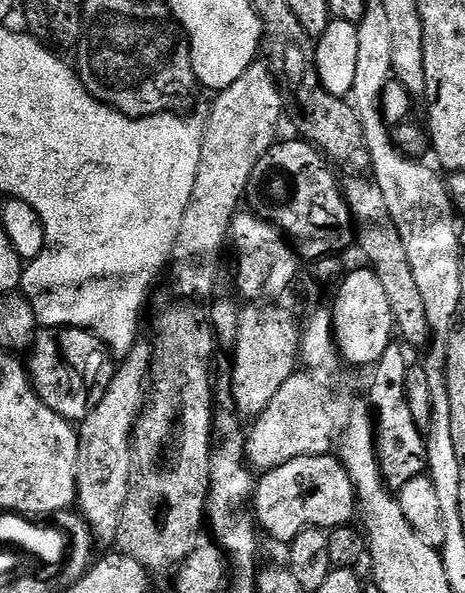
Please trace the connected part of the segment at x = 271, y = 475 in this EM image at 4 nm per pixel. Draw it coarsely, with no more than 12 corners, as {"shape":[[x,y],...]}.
{"shape":[[333,453],[257,479],[252,513],[283,544],[355,521],[358,494]]}

